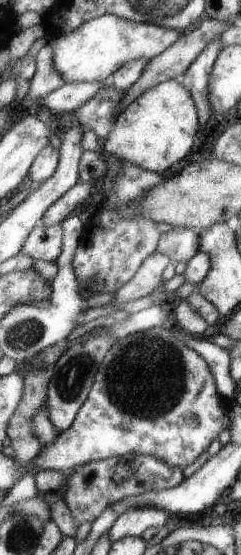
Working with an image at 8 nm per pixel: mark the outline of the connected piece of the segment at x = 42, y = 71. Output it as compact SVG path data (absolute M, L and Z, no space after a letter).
M48 44L43 45L34 56L36 67L30 82L27 95L32 99L39 100L52 90L59 88L63 82L58 78L58 74L52 70L51 50Z

